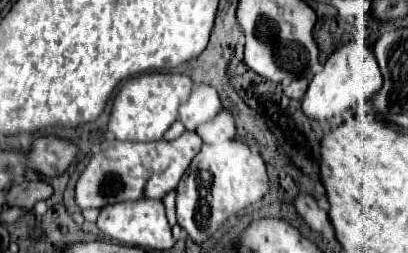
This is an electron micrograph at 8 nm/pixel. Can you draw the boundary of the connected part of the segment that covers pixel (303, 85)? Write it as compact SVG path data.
M301 80L301 82L289 82L283 86L283 94L291 100L301 100L305 96L305 90L307 90L307 80Z

